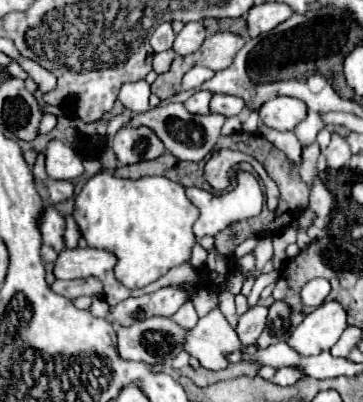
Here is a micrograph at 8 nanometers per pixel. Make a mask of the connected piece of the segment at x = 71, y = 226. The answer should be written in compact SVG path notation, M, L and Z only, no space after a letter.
M69 215L65 217L66 229L64 233L64 242L67 248L76 248L78 246L78 240L81 236L80 230L74 220L74 218Z

